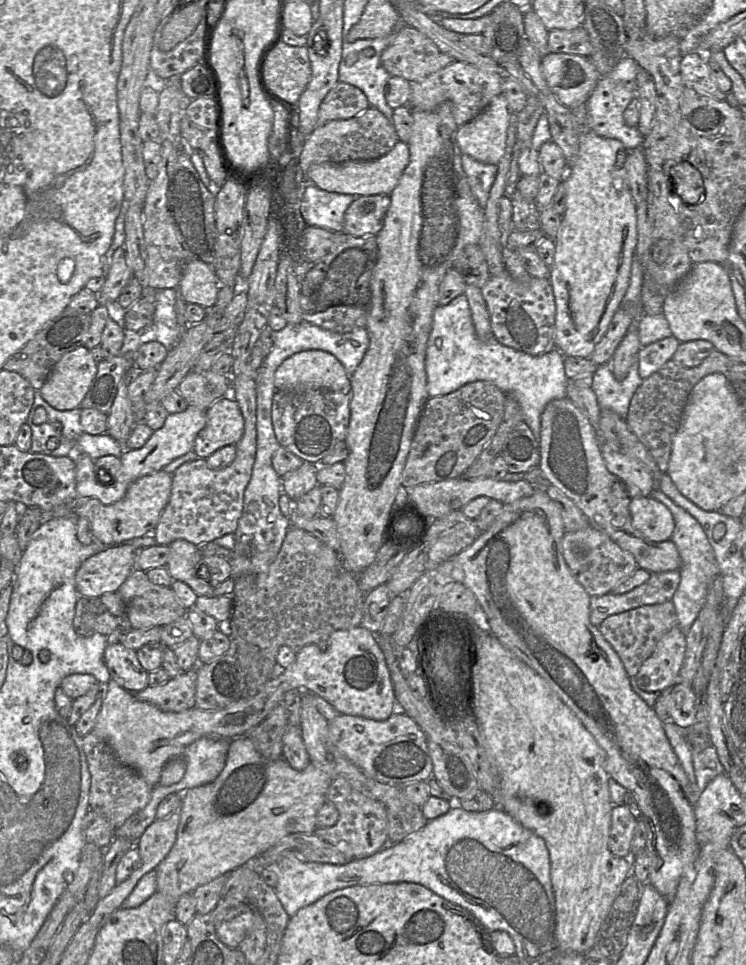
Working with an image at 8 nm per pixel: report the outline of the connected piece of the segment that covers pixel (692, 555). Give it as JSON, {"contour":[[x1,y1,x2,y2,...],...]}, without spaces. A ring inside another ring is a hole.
{"contour":[[655,488,650,496,663,503,675,521,670,540,676,545,681,557,679,568,681,581,671,601,677,614,678,627,686,633,698,617,713,579,719,575,717,560,703,527,689,512,674,503,658,488]]}

